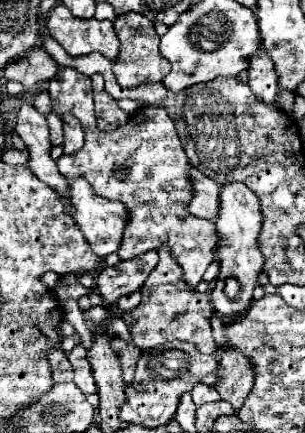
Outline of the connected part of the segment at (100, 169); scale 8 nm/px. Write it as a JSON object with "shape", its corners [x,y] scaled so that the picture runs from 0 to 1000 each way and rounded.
{"shape":[[[193,152],[187,176],[161,185],[161,222],[167,222],[167,259],[187,268],[239,263],[279,305],[279,337],[233,360],[207,360],[187,370],[193,397],[207,406],[272,406],[325,453],[357,457],[357,462],[390,462],[416,480],[416,517],[403,536],[397,568],[384,577],[397,600],[443,596],[482,577],[515,577],[528,568],[554,568],[567,596],[600,624],[600,642],[620,665],[646,665],[646,656],[666,642],[666,628],[679,614],[698,605],[705,587],[705,517],[646,499],[626,499],[613,490],[613,462],[626,457],[626,425],[613,416],[613,360],[600,351],[600,337],[587,328],[587,314],[574,305],[574,286],[561,268],[521,245],[475,245],[436,259],[430,277],[416,291],[377,300],[377,305],[331,305],[318,296],[318,277],[308,256],[305,203],[298,203],[298,180],[266,171],[246,157],[226,152]]]}

